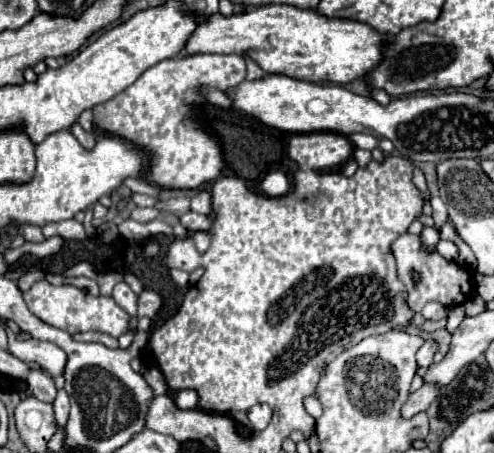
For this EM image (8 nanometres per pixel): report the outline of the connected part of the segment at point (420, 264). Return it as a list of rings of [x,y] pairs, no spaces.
[[[404,233],[390,245],[390,249],[398,265],[398,279],[406,285],[406,291],[408,291],[406,303],[412,311],[422,309],[428,301],[438,301],[446,307],[454,307],[454,305],[466,303],[472,297],[474,293],[472,275],[464,271],[458,263],[446,261],[436,251],[430,253],[430,257],[426,257],[426,253],[418,253],[418,235]]]

